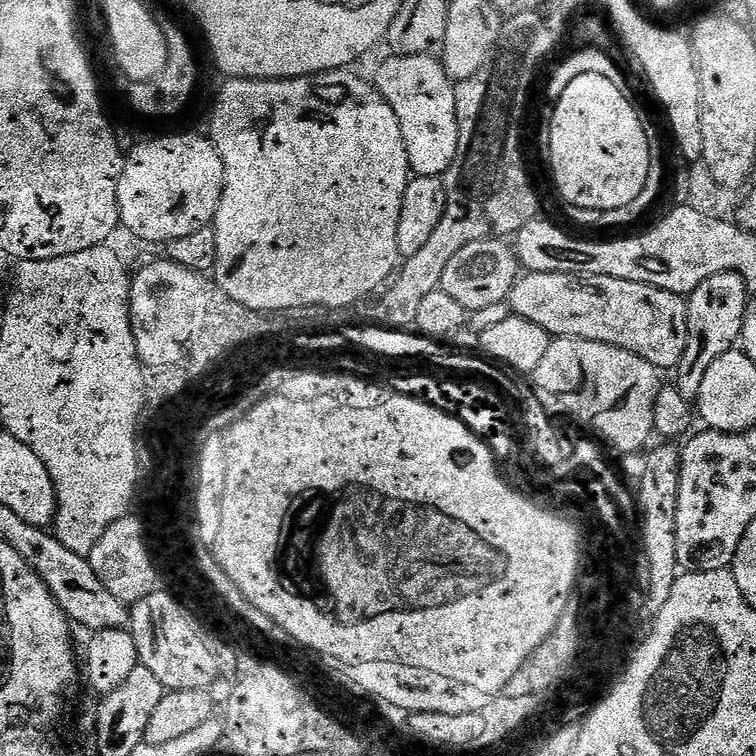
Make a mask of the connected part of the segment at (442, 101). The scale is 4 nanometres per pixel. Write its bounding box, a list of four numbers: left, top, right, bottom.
[378,55,458,177]

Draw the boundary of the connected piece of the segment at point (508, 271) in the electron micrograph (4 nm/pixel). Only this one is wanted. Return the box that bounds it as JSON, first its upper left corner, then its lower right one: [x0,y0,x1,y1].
[439,238,522,313]

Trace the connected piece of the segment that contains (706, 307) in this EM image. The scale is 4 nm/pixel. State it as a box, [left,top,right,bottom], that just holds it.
[678,272,750,380]

